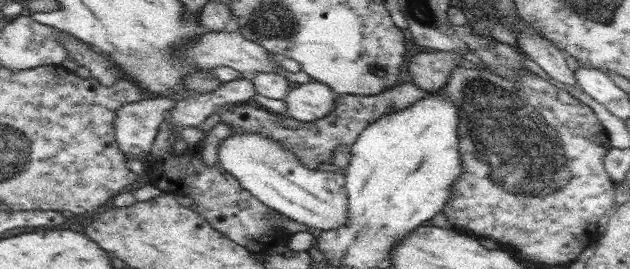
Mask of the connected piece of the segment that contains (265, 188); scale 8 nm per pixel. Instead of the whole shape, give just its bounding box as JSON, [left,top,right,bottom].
[217,131,349,231]

